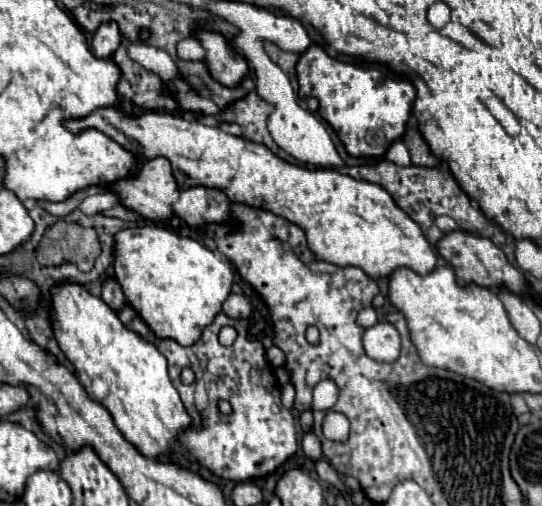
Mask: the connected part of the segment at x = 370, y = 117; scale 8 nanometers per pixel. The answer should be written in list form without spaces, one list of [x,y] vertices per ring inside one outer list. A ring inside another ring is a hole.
[[[311,43],[309,49],[305,53],[301,53],[299,57],[299,63],[297,63],[297,77],[299,77],[299,97],[301,99],[309,99],[309,97],[315,97],[317,103],[319,103],[319,115],[335,129],[337,137],[341,139],[341,143],[345,145],[347,153],[353,155],[353,157],[383,157],[387,153],[387,147],[395,141],[395,139],[401,139],[403,133],[405,133],[405,125],[407,125],[407,119],[409,119],[409,113],[411,113],[411,107],[413,107],[413,101],[415,101],[415,87],[411,87],[411,83],[407,83],[405,79],[397,77],[389,67],[383,67],[383,63],[367,63],[365,67],[353,67],[353,65],[347,65],[347,63],[341,63],[333,57],[329,57],[323,47],[319,47],[317,43]]]

